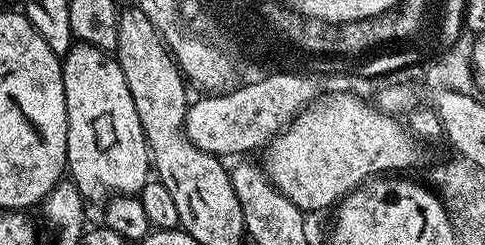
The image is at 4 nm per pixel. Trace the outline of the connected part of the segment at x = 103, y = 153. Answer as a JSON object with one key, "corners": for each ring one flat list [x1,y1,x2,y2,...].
{"corners":[[77,41,61,59,61,72,69,122,68,170,74,171,78,180,102,183,113,193,140,192,151,175,151,152,131,89,127,89,127,77,123,77,116,58,90,43]]}

